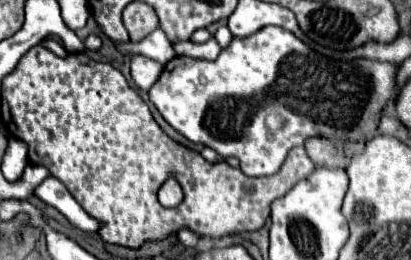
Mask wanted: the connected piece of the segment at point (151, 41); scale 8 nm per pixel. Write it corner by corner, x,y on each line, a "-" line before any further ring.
156,29
152,31
144,41
140,43
115,43
116,49
122,53
140,53
140,55
146,55
162,65
166,65
172,57
174,57
174,51
172,51
172,45
166,37
166,33
162,33
162,29

